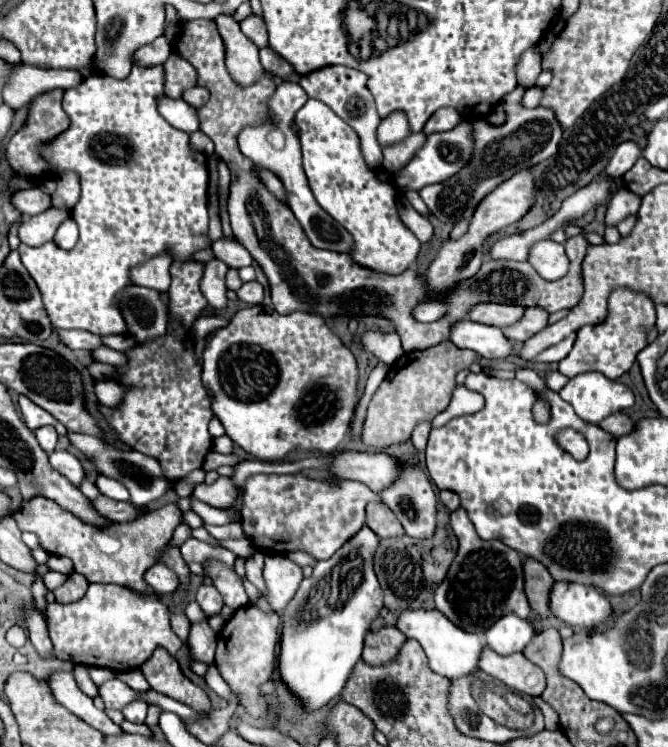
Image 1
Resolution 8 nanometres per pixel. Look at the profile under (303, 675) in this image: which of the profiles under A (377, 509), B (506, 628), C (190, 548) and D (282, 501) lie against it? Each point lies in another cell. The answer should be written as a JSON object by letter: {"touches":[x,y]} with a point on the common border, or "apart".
{"A":{"touches":[372,531]},"B":"apart","C":"apart","D":{"touches":[340,547]}}

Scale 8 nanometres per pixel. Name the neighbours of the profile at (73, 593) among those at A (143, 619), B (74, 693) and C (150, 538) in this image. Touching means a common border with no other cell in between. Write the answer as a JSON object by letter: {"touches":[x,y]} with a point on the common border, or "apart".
{"A":{"touches":[76,600]},"B":"apart","C":{"touches":[82,575]}}

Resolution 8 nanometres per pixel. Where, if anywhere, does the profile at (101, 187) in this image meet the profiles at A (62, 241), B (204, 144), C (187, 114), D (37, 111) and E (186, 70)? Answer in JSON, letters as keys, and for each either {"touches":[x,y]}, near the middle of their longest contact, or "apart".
{"A":{"touches":[78,237]},"B":{"touches":[194,148]},"C":{"touches":[166,119]},"D":{"touches":[57,135]},"E":{"touches":[163,79]}}

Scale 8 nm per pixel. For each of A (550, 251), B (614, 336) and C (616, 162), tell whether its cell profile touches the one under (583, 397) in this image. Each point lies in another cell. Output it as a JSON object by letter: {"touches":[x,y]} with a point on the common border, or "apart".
{"A":"apart","B":{"touches":[594,371]},"C":"apart"}

